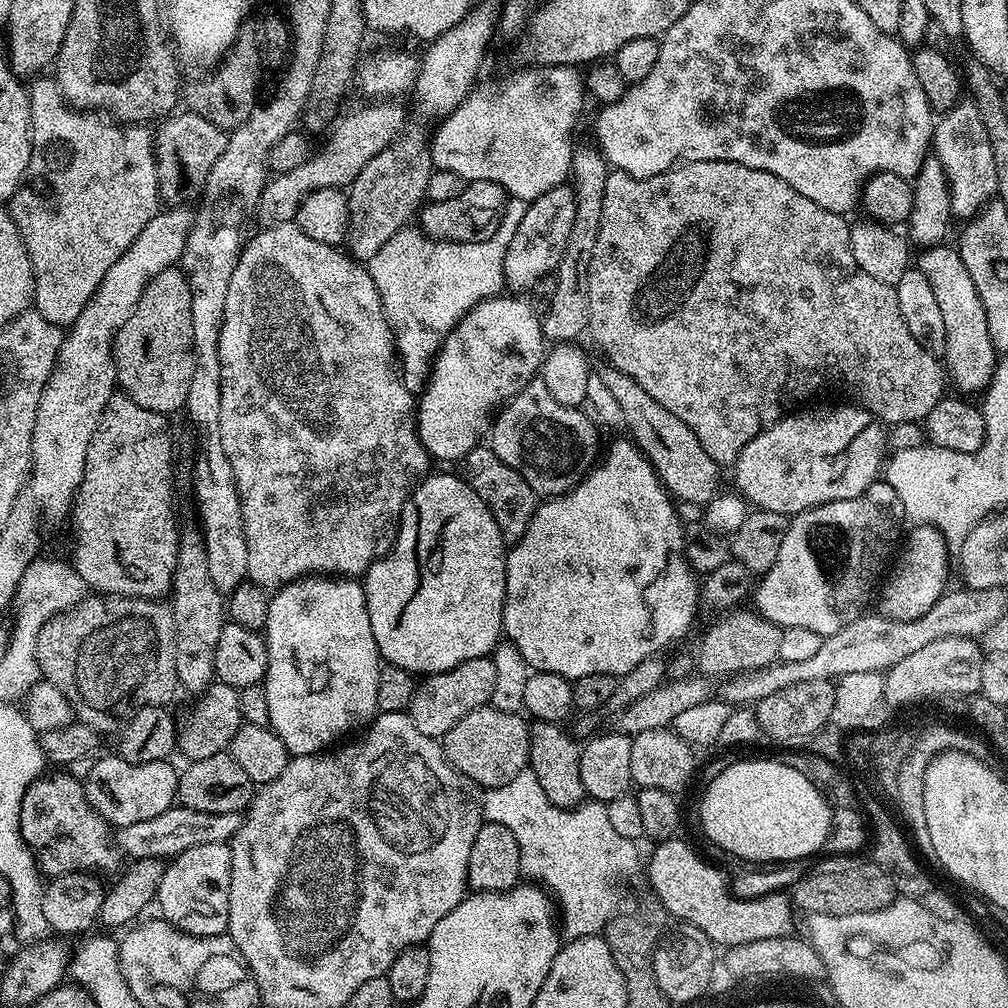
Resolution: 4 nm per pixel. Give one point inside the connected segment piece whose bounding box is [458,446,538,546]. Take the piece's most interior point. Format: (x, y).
(507, 495)

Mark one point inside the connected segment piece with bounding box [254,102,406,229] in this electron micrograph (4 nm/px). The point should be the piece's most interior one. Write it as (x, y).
(360, 136)

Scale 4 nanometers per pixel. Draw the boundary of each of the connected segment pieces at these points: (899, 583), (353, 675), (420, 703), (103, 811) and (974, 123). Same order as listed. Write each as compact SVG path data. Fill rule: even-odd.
M916 524L913 529L909 536L907 533L899 549L898 559L895 561L896 569L894 569L895 564L891 569L892 577L890 577L890 572L878 592L878 604L880 600L878 612L886 620L920 618L922 614L926 614L926 610L930 610L930 606L934 606L934 602L938 602L938 598L946 591L944 583L948 580L950 549L944 540L944 535L929 524Z
M313 574L284 584L271 593L268 602L268 617L262 632L268 642L268 669L262 681L266 690L266 703L270 709L267 727L276 732L278 738L282 738L289 757L315 756L323 753L329 746L337 743L335 740L339 736L344 736L347 732L354 731L355 728L361 727L360 729L363 729L376 719L378 715L378 674L382 667L382 657L374 642L374 630L370 630L370 614L366 610L366 594L364 593L364 585L359 579L341 578L331 574Z
M488 656L474 658L454 666L454 670L435 672L433 676L423 677L417 683L416 693L410 702L408 717L422 730L422 734L433 738L444 737L454 725L470 710L485 707L492 699L494 690L494 662Z
M119 754L104 756L88 772L88 777L83 777L82 783L84 793L90 802L90 806L103 820L107 820L109 825L121 828L130 826L130 822L146 822L146 818L155 818L162 814L167 808L173 807L177 799L176 781L178 779L177 769L172 769L167 759L152 762L142 762L135 764L123 759Z
M961 98L935 121L930 146L946 174L953 217L977 216L996 196L998 174L994 171L994 150L990 150L990 138L986 126L982 126L982 114L978 114L978 106L971 98Z

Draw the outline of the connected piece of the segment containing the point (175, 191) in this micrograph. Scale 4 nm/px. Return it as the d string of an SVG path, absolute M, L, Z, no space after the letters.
M187 110L169 115L160 126L154 132L160 199L165 205L180 206L188 202L184 200L190 199L196 191L197 195L203 189L206 178L210 178L210 170L214 170L214 162L218 162L222 150L226 150L228 132Z

